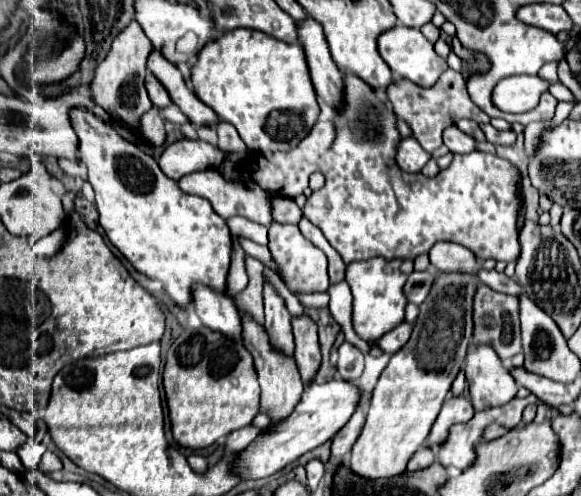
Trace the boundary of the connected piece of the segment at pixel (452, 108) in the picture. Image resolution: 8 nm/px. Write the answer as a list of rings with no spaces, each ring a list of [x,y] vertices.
[[[447,69],[437,85],[425,89],[425,87],[419,87],[419,85],[413,85],[411,81],[401,81],[401,83],[391,83],[387,87],[387,97],[389,101],[393,103],[393,111],[399,119],[403,119],[411,131],[413,131],[413,137],[419,141],[419,145],[427,151],[427,153],[433,153],[437,147],[443,145],[443,131],[457,123],[459,119],[473,119],[477,121],[479,125],[483,123],[489,123],[491,119],[481,111],[477,109],[477,105],[473,105],[473,101],[469,99],[469,93],[467,93],[467,85],[465,85],[465,79],[461,73],[455,73],[451,69]]]

